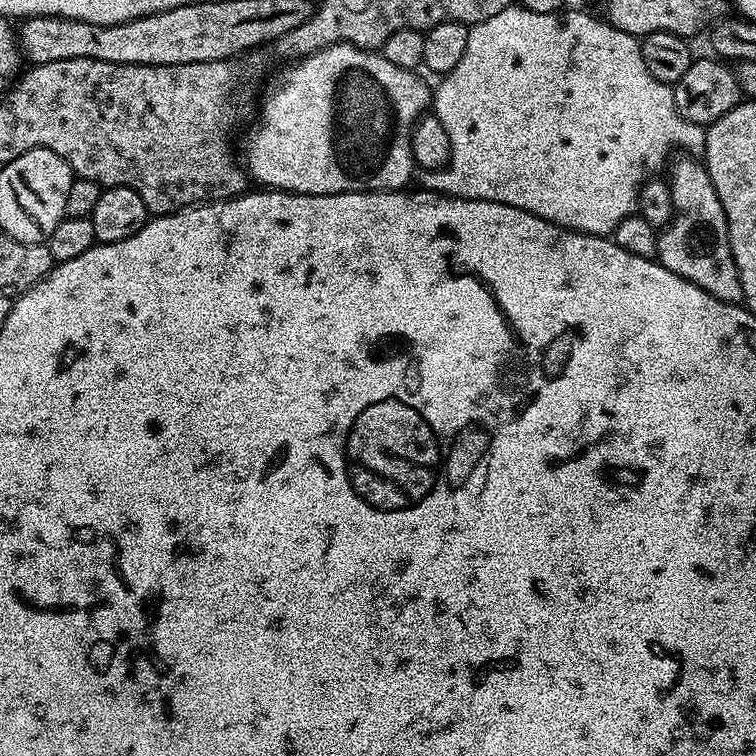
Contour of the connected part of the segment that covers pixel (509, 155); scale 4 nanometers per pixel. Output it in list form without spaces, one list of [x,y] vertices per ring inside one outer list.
[[[513,6],[494,14],[494,18],[486,18],[486,22],[469,27],[466,51],[462,53],[458,66],[447,72],[439,81],[440,85],[434,88],[434,114],[442,126],[446,126],[446,134],[450,134],[450,158],[443,170],[424,170],[419,173],[421,189],[467,200],[502,202],[506,206],[526,210],[551,224],[584,232],[587,236],[611,237],[618,222],[637,211],[641,186],[650,174],[659,173],[656,171],[664,163],[669,163],[668,155],[675,148],[681,148],[684,154],[703,153],[705,125],[686,122],[678,115],[673,85],[658,82],[658,78],[650,74],[646,58],[642,58],[640,40],[603,19],[595,20],[588,12],[568,11],[534,14],[534,10]]]

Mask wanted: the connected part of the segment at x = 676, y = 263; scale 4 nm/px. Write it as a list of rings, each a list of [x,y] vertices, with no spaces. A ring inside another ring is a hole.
[[[696,158],[680,159],[684,160],[671,165],[672,221],[659,233],[655,259],[666,270],[674,270],[678,278],[686,278],[686,282],[694,282],[694,286],[706,290],[706,294],[714,294],[722,302],[740,304],[744,291],[730,246],[726,210],[722,210],[722,202],[703,163]]]

